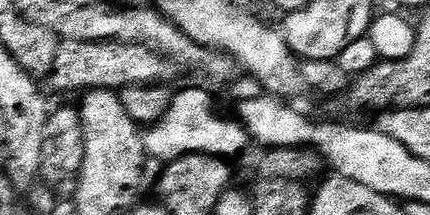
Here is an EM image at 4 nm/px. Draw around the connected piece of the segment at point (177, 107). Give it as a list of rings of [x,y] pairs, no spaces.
[[[188,88],[174,95],[168,114],[160,123],[149,127],[143,135],[143,144],[149,157],[169,162],[180,157],[191,156],[194,153],[204,153],[225,160],[240,155],[249,145],[249,137],[241,123],[226,118],[220,118],[212,108],[209,94],[198,88]]]

